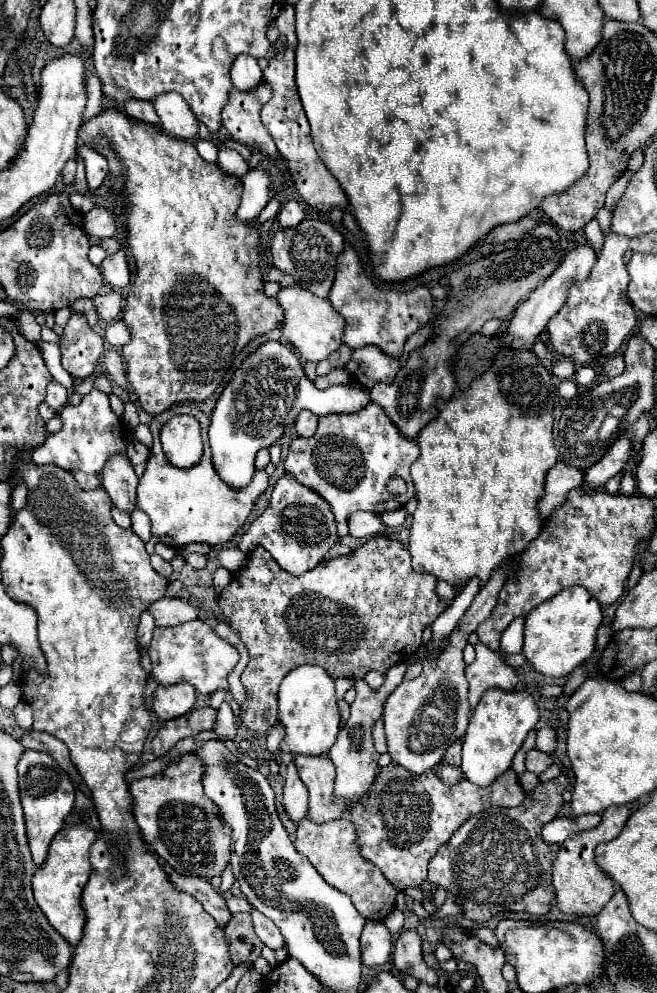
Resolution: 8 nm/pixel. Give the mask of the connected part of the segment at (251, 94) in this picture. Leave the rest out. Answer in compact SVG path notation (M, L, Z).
M265 81L247 93L231 89L229 101L223 107L223 127L237 143L257 149L273 159L277 155L275 143L259 119L259 111L269 99L271 85L267 85Z

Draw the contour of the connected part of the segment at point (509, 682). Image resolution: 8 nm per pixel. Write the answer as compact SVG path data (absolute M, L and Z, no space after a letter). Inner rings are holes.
M477 643L477 659L465 667L465 677L469 681L469 711L475 711L475 705L479 703L481 695L491 689L499 687L503 691L513 691L517 685L517 673L505 661L499 653L493 653L483 643Z

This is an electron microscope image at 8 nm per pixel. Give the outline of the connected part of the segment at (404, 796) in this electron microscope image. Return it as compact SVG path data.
M397 763L381 767L367 801L349 811L349 819L357 829L361 855L373 861L395 889L419 887L427 879L427 863L435 851L449 841L451 833L471 815L489 807L517 807L525 799L525 791L517 781L517 773L507 769L491 785L479 787L467 779L455 785L441 781L435 769L421 775L409 773Z

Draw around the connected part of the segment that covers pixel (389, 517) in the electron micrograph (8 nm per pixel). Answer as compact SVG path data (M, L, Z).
M401 507L401 509L395 509L395 511L385 511L385 513L381 513L381 519L383 519L383 523L385 523L387 527L397 527L397 525L401 525L401 523L405 521L405 517L407 517L407 513L405 513L403 507Z

